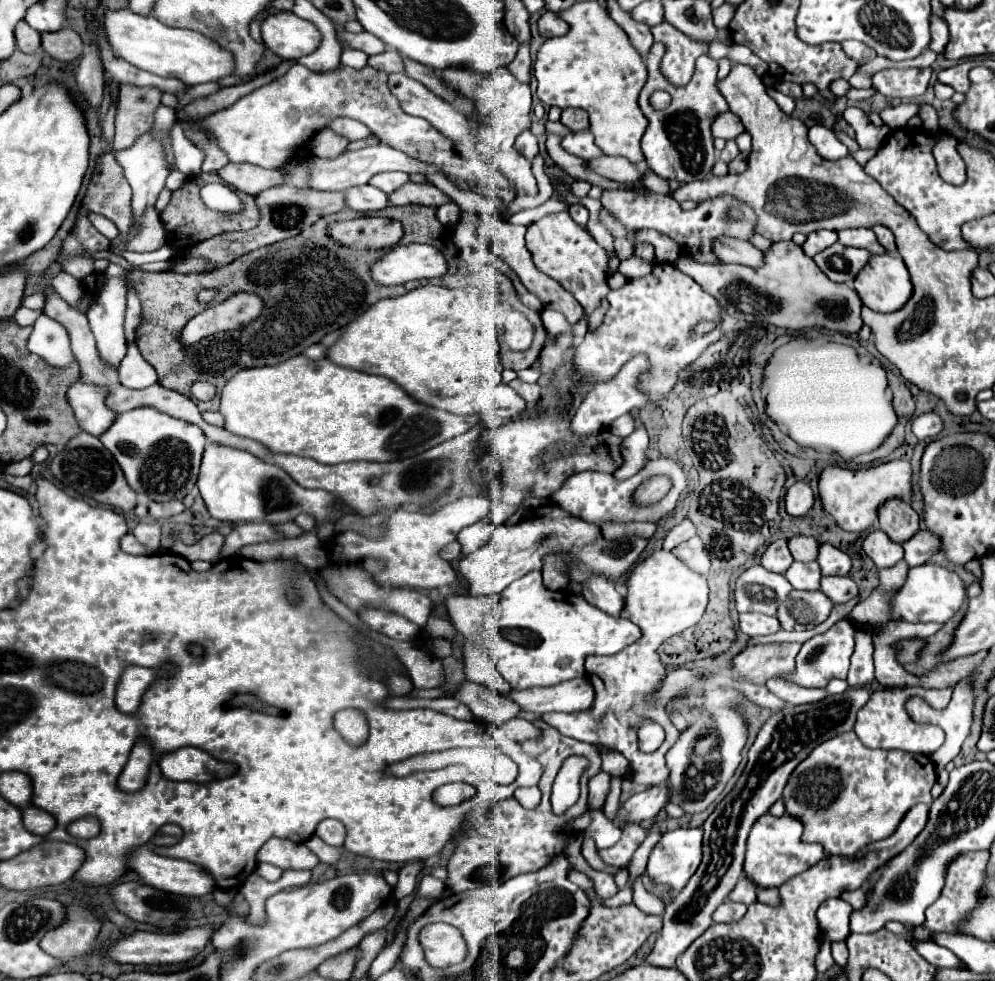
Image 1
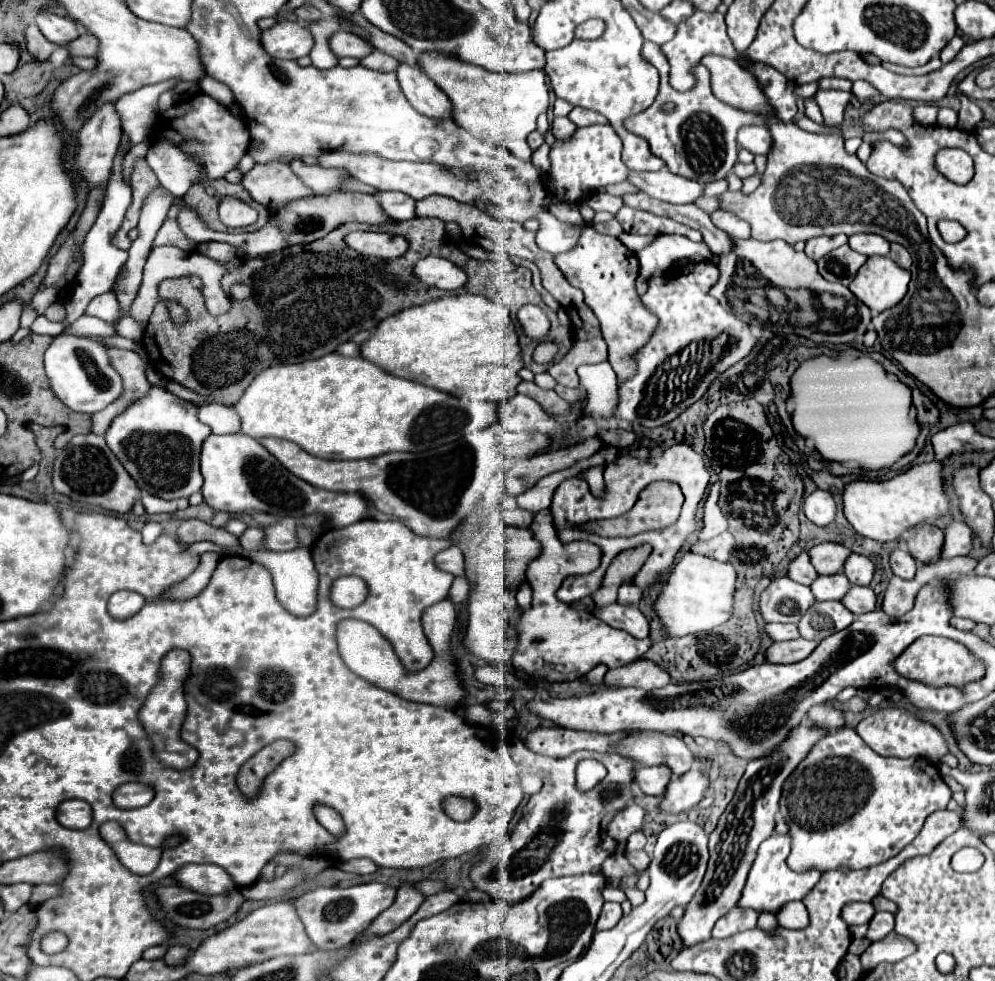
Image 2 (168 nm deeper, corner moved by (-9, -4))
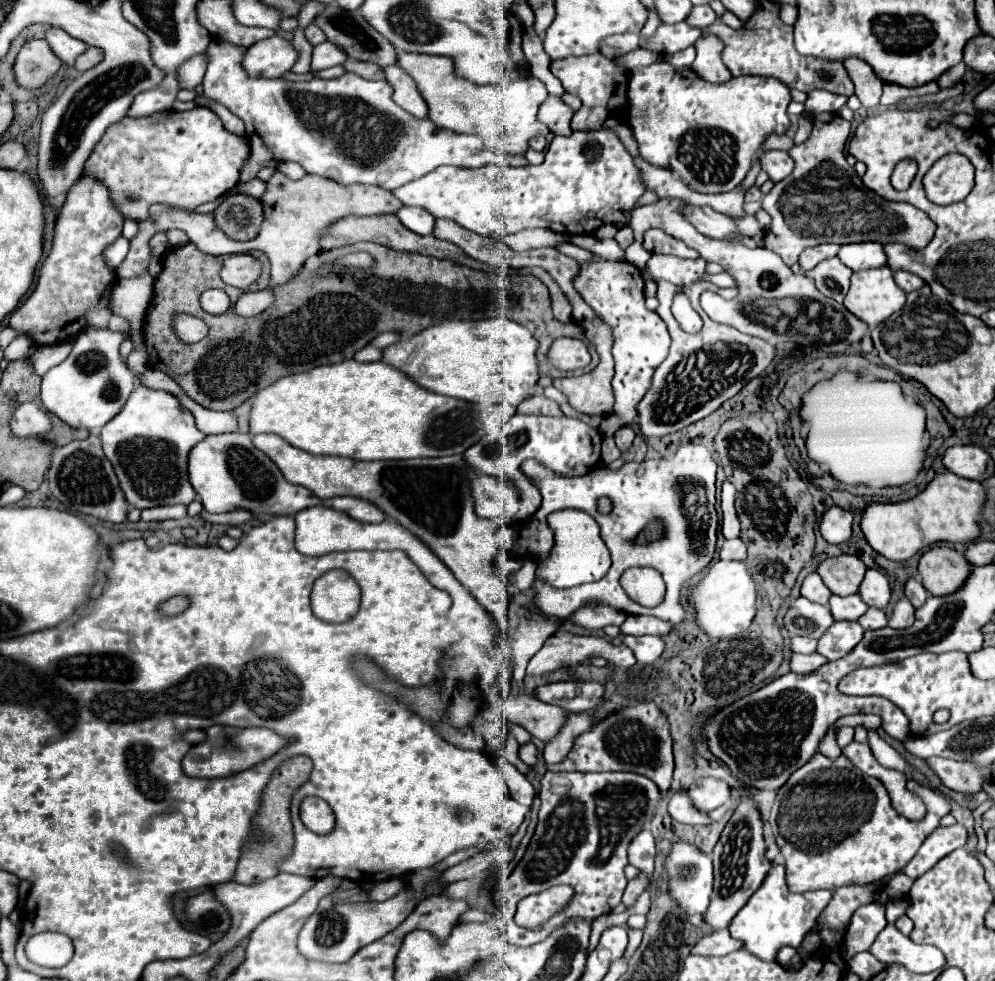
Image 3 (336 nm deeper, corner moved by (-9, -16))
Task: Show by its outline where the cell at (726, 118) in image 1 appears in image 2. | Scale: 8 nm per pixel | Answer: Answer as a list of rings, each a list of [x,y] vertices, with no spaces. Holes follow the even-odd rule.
[[[745,126],[745,128],[741,128],[739,134],[737,134],[737,142],[745,150],[749,150],[751,154],[767,156],[769,148],[771,148],[771,136],[769,136],[769,130],[765,126]]]

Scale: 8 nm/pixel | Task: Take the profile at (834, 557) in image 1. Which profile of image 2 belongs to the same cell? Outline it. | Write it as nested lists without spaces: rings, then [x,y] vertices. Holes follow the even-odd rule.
[[[851,554],[845,562],[845,576],[855,586],[869,586],[873,580],[873,572],[875,572],[875,566],[867,556]]]

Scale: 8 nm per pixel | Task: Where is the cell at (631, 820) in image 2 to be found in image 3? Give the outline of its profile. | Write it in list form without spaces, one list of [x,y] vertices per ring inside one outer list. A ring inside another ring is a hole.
[[[645,826],[629,844],[629,862],[639,870],[647,870],[647,874],[651,876],[653,858],[655,858],[655,842],[649,826]]]

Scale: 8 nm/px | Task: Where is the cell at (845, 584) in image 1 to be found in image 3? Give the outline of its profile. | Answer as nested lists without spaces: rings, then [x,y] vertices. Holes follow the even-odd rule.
[[[869,608],[859,620],[857,620],[865,630],[877,630],[877,628],[883,628],[887,626],[887,616],[883,610],[877,610],[877,608]]]

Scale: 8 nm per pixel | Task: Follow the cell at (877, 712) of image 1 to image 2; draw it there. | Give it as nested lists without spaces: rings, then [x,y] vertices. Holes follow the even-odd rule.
[[[901,708],[877,710],[875,714],[871,714],[869,718],[859,722],[855,732],[861,736],[861,740],[869,748],[873,748],[873,752],[877,752],[879,756],[885,756],[885,758],[911,758],[911,756],[939,758],[939,756],[947,754],[947,744],[945,744],[943,736],[937,732],[937,728],[917,720],[911,712],[901,710]]]

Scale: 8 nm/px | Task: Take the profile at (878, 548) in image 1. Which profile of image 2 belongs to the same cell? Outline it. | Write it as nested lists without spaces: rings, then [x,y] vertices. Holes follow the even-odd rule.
[[[897,548],[891,554],[891,570],[895,576],[901,576],[903,580],[911,580],[915,576],[917,570],[917,562],[913,560],[911,554],[907,554],[905,550]]]

